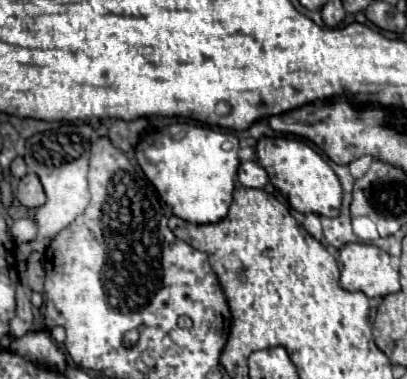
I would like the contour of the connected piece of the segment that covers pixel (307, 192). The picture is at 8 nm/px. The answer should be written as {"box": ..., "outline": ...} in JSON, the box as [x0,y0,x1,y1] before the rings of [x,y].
{"box":[256,137,342,218],"outline":[[[295,137],[262,138],[256,146],[256,156],[258,156],[258,164],[268,172],[268,178],[270,178],[272,186],[288,200],[292,210],[296,210],[300,214],[312,212],[316,216],[328,216],[328,218],[336,218],[340,214],[340,206],[342,206],[340,180],[336,178],[334,170],[304,140]]]}

